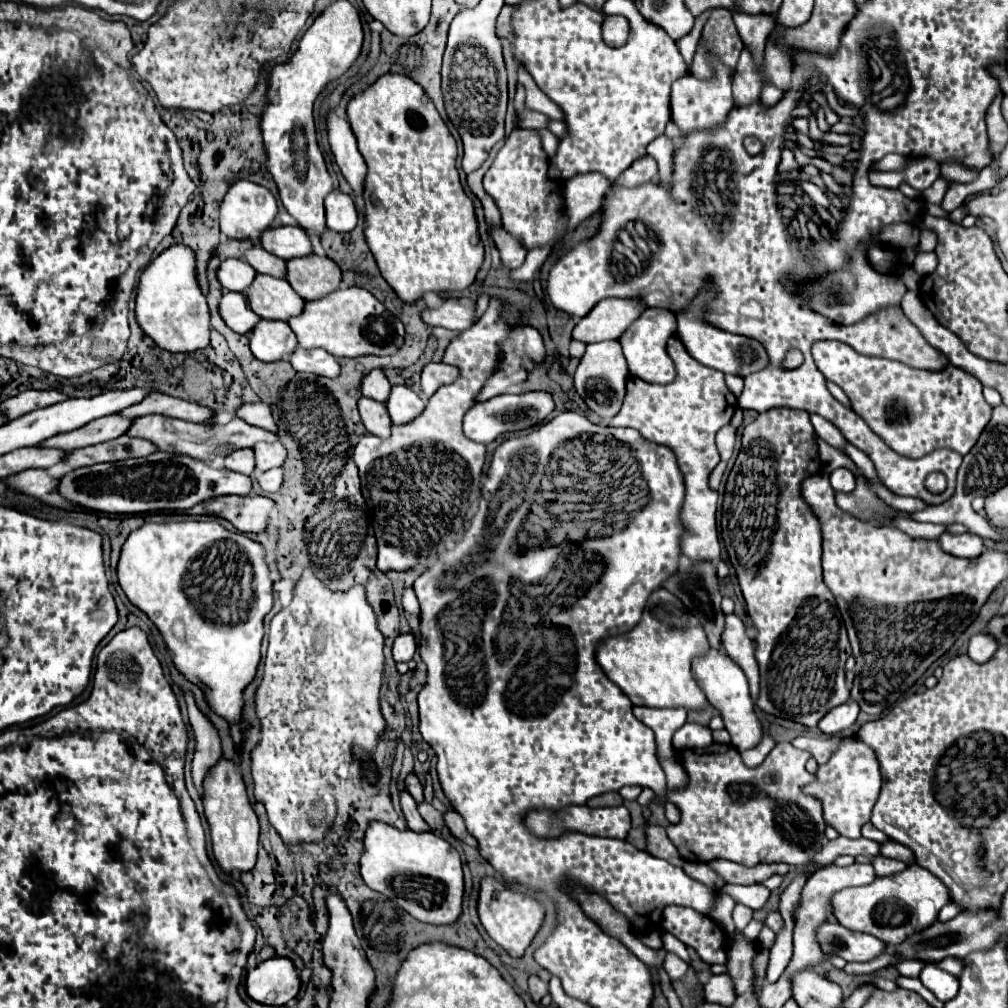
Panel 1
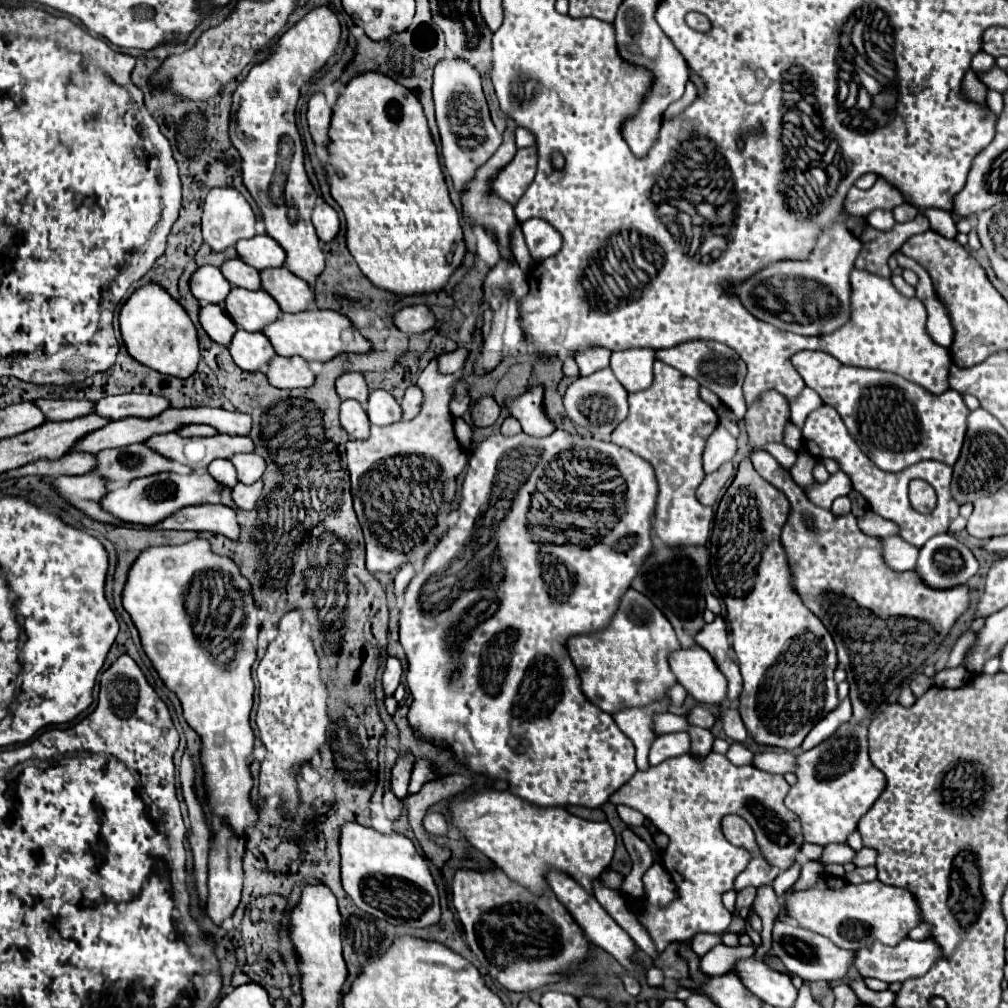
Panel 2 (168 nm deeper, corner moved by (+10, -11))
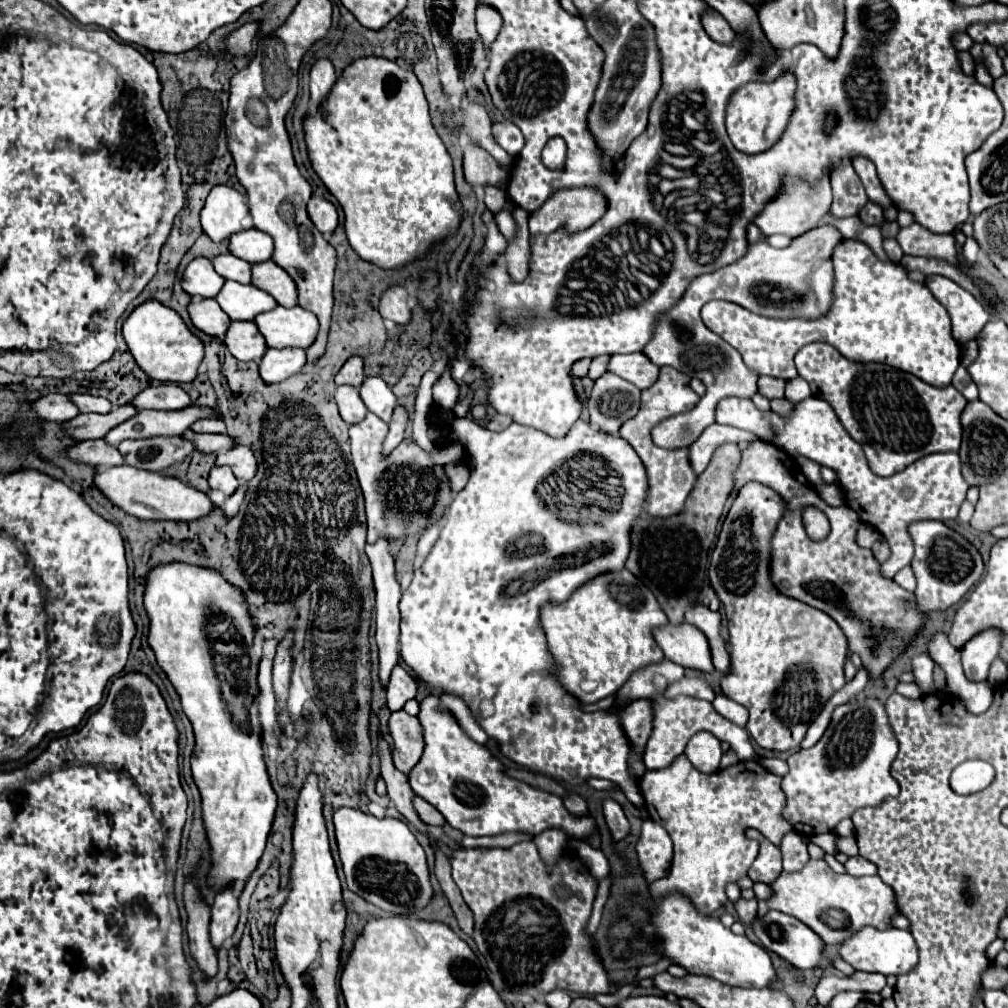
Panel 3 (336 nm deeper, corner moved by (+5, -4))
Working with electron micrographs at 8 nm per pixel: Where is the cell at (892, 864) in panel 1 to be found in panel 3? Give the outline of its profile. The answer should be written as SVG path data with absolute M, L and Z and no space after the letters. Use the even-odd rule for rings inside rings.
M859 855L849 857L847 863L845 863L845 869L847 869L847 873L851 873L855 877L859 877L859 875L877 875L877 867L871 861L867 861L867 859L859 857Z

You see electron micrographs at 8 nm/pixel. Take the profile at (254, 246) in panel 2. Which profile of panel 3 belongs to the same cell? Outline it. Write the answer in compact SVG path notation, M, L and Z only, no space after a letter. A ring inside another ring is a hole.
M245 229L231 235L229 253L245 259L247 263L261 263L271 259L273 239L259 229Z

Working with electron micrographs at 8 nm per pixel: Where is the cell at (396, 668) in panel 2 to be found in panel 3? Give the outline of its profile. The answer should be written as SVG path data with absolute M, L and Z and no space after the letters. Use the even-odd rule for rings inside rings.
M397 665L391 673L391 681L387 687L387 705L391 711L401 711L407 701L415 699L419 691L419 681L409 675L401 665Z

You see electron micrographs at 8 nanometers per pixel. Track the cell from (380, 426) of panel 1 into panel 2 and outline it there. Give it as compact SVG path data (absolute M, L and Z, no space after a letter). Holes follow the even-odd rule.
M344 400L342 402L340 422L342 422L342 428L354 440L366 440L366 436L370 436L370 420L366 416L366 410L354 400Z

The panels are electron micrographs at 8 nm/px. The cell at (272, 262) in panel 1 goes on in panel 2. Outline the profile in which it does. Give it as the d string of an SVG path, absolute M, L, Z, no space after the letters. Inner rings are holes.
M240 258L228 260L222 264L222 274L226 280L230 280L232 286L240 286L246 290L258 290L260 284L260 272L252 266L248 266L246 262L242 262Z

